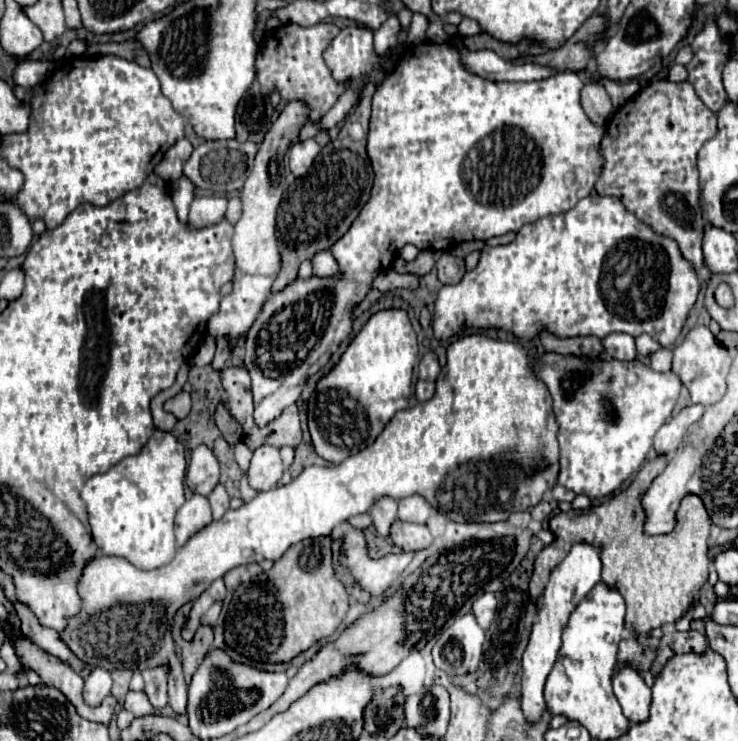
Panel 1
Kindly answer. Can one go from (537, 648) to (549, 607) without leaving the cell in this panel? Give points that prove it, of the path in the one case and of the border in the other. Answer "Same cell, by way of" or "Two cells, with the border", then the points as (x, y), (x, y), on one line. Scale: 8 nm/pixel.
Same cell, by way of (543, 616)

